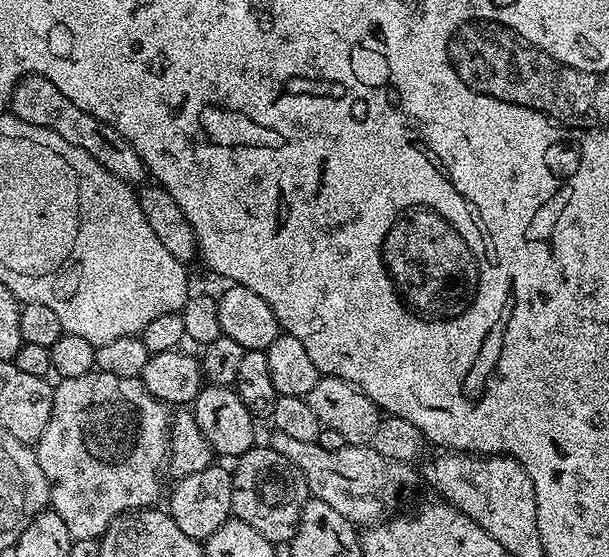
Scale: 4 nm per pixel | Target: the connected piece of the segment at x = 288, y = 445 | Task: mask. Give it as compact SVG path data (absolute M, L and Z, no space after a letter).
M274 431L269 446L302 474L308 493L328 503L345 519L359 526L380 521L394 506L405 486L415 480L412 465L389 461L370 445L347 445L339 451L327 450L319 443L298 441L289 434Z

